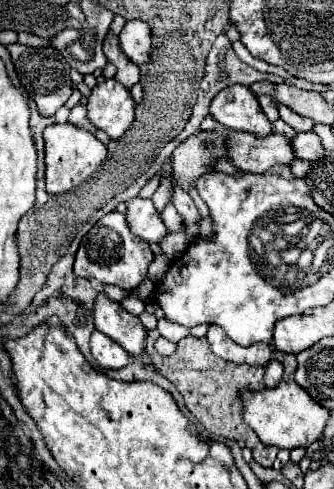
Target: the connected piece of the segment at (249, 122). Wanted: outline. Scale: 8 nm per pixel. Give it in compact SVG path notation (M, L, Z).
M235 84L219 92L219 96L211 102L211 116L225 128L251 132L257 136L267 136L273 130L255 94L243 84Z

